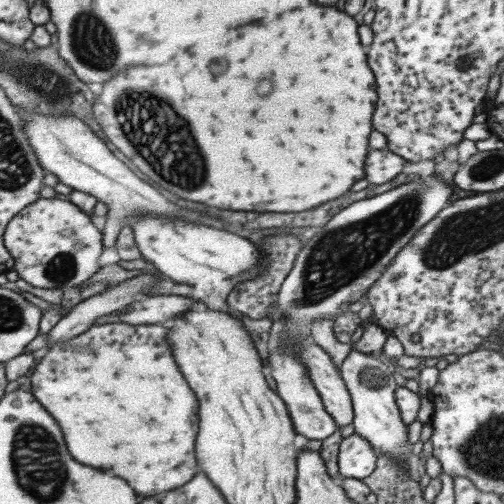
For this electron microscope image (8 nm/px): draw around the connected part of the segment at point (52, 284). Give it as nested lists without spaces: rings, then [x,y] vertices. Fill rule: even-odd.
[[[56,197],[34,202],[10,219],[4,234],[4,244],[14,258],[19,278],[38,288],[63,291],[84,284],[98,272],[98,258],[102,255],[102,232],[91,221],[86,210],[69,200]]]

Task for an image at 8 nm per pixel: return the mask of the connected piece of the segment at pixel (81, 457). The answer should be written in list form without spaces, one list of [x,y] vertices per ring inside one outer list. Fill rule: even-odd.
[[[120,321],[91,326],[73,339],[42,352],[31,380],[31,394],[58,420],[70,454],[86,466],[114,470],[120,478],[130,480],[136,494],[150,498],[166,494],[190,482],[198,472],[194,452],[198,398],[174,360],[172,346],[168,344],[168,325],[131,325]]]

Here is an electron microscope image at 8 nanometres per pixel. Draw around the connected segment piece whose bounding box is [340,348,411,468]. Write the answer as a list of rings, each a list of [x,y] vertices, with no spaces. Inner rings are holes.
[[[352,348],[340,366],[340,375],[353,403],[354,433],[372,444],[379,454],[392,456],[400,462],[400,466],[408,468],[408,458],[411,455],[411,446],[408,444],[409,426],[403,423],[396,403],[395,391],[398,386],[392,365],[381,357],[362,354]]]

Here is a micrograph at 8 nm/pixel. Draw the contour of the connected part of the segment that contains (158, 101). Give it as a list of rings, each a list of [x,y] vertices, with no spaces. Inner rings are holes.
[[[310,4],[302,10],[294,10],[282,14],[280,18],[272,18],[270,22],[266,22],[266,26],[240,26],[230,30],[226,36],[200,40],[200,44],[190,50],[182,50],[182,46],[178,46],[176,40],[160,40],[160,44],[152,48],[156,52],[156,58],[152,56],[152,62],[148,66],[134,66],[126,72],[120,72],[118,76],[114,76],[110,82],[104,84],[104,92],[96,100],[92,113],[96,116],[98,124],[102,126],[104,134],[108,136],[108,140],[126,158],[130,158],[134,166],[142,170],[142,174],[148,176],[146,179],[149,182],[160,184],[164,190],[180,198],[200,202],[206,204],[208,208],[218,208],[218,210],[304,212],[310,208],[318,208],[324,202],[344,196],[354,186],[354,182],[364,178],[362,166],[368,154],[368,136],[372,132],[372,114],[378,102],[378,94],[376,94],[374,74],[366,64],[366,54],[364,54],[366,48],[361,43],[358,27],[356,20],[345,11],[338,12],[336,8]],[[266,76],[274,82],[274,88],[270,94],[260,96],[258,80]]]

